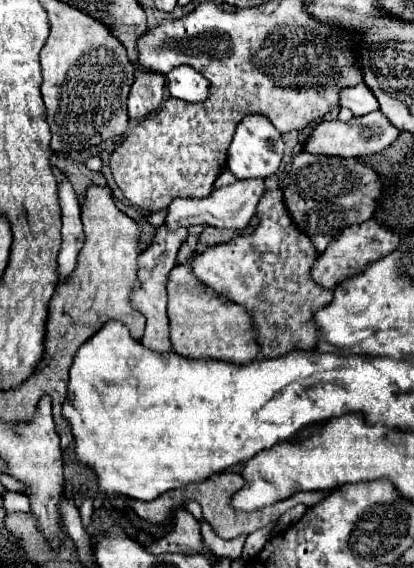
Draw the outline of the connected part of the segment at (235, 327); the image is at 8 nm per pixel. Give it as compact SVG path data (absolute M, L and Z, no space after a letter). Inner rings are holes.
M189 263L177 265L169 273L169 321L171 321L171 343L173 351L187 357L211 357L227 363L245 365L259 355L259 343L255 341L253 317L237 303L217 295L209 285L199 281Z

